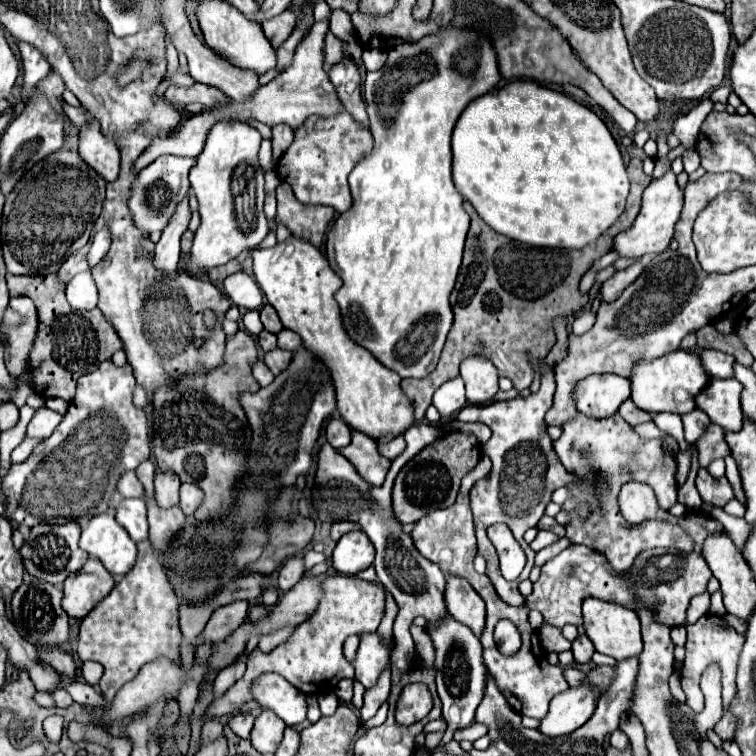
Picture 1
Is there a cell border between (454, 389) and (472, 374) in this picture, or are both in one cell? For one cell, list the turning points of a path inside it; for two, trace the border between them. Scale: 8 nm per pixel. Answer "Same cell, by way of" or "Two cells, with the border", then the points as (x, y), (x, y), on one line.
Two cells, with the border (459, 375), (461, 376), (461, 378), (463, 378), (463, 382), (465, 382), (465, 390), (468, 405)

